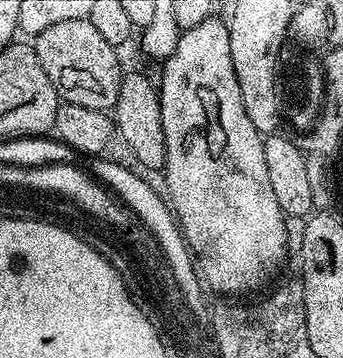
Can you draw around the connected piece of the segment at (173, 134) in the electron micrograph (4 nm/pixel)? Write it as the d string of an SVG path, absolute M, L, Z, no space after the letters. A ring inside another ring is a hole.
M213 17L202 21L202 25L194 25L194 29L183 32L176 46L176 52L168 59L163 60L164 76L158 79L160 93L160 108L162 109L162 133L166 137L166 161L164 162L163 186L166 190L166 199L175 215L180 231L192 250L197 272L205 284L208 283L216 291L224 295L244 295L247 291L256 291L264 287L276 275L276 270L284 263L284 254L287 253L288 231L284 228L286 216L278 201L274 198L274 188L270 186L270 176L266 169L266 153L264 141L258 129L254 129L250 117L246 117L246 105L242 101L242 93L238 89L238 77L234 73L234 61L230 57L230 33L227 22L223 18Z

